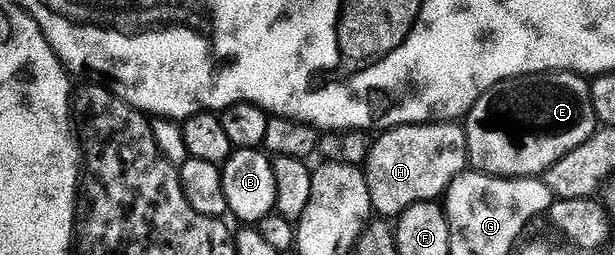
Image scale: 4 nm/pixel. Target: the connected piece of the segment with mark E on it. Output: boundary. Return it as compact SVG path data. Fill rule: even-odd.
M544 71L542 75L518 75L516 79L502 79L471 106L465 116L465 130L467 157L476 172L505 179L542 176L570 151L589 142L596 132L591 83L573 71ZM507 91L523 91L523 100L519 103L518 97L507 95Z

